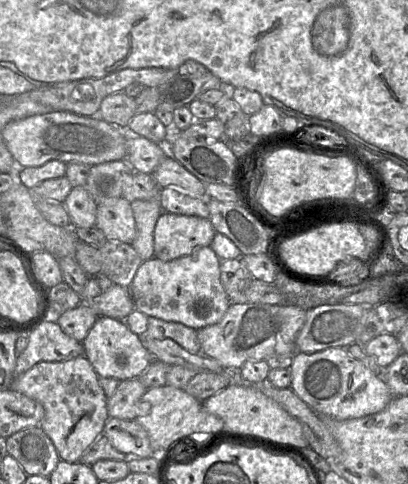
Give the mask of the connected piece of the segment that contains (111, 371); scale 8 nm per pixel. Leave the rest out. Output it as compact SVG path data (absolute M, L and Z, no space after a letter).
M98 317L82 344L83 354L98 376L103 378L116 378L119 381L138 378L154 360L140 336L133 333L124 320Z

